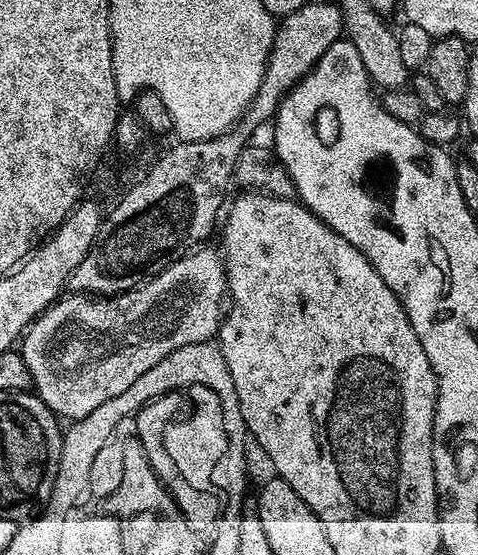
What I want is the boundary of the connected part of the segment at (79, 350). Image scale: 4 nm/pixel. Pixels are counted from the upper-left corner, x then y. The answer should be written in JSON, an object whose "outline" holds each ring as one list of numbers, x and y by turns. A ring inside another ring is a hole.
{"outline":[[202,245,190,251,152,279,121,295,66,294,29,324,29,330,20,340,19,350,23,361,27,361,27,369,31,369,32,390,54,415,65,421,85,419,87,413,95,413,95,409,111,401,111,397,127,393,147,369,159,365,159,361,175,353,175,349,208,343,220,332,227,310,225,261,216,246,209,246]]}

